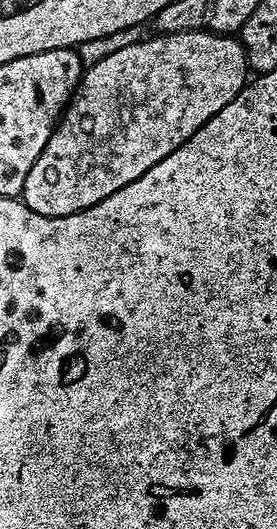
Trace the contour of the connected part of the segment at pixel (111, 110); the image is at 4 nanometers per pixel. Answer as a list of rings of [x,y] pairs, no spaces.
[[[194,29],[188,33],[151,35],[148,38],[148,41],[135,41],[132,45],[123,45],[120,49],[105,54],[100,61],[95,61],[92,65],[90,62],[86,66],[83,76],[79,79],[79,85],[75,88],[74,95],[63,111],[59,124],[51,132],[49,143],[45,143],[45,151],[41,151],[37,163],[33,163],[33,171],[29,171],[29,175],[25,179],[25,187],[21,194],[24,205],[28,205],[33,211],[46,217],[64,217],[70,213],[93,207],[97,202],[116,193],[121,187],[133,183],[133,179],[145,175],[145,171],[149,171],[149,167],[161,163],[161,159],[165,159],[174,149],[184,145],[206,121],[213,119],[213,115],[217,115],[217,111],[221,111],[221,107],[225,107],[225,103],[232,101],[243,90],[244,85],[248,84],[247,52],[243,50],[243,42],[239,40],[238,36]]]

